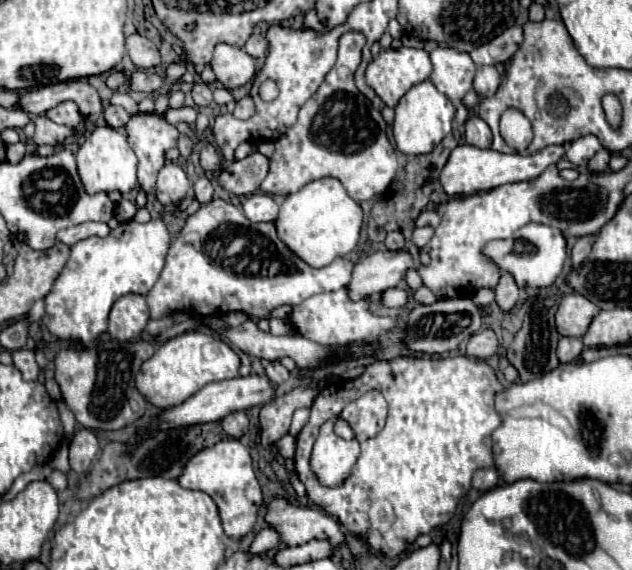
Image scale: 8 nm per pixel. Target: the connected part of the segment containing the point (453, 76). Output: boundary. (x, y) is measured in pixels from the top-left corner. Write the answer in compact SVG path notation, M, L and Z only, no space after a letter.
M436 47L430 53L434 71L430 81L444 93L454 105L460 105L462 97L472 89L476 65L468 53L450 47Z

